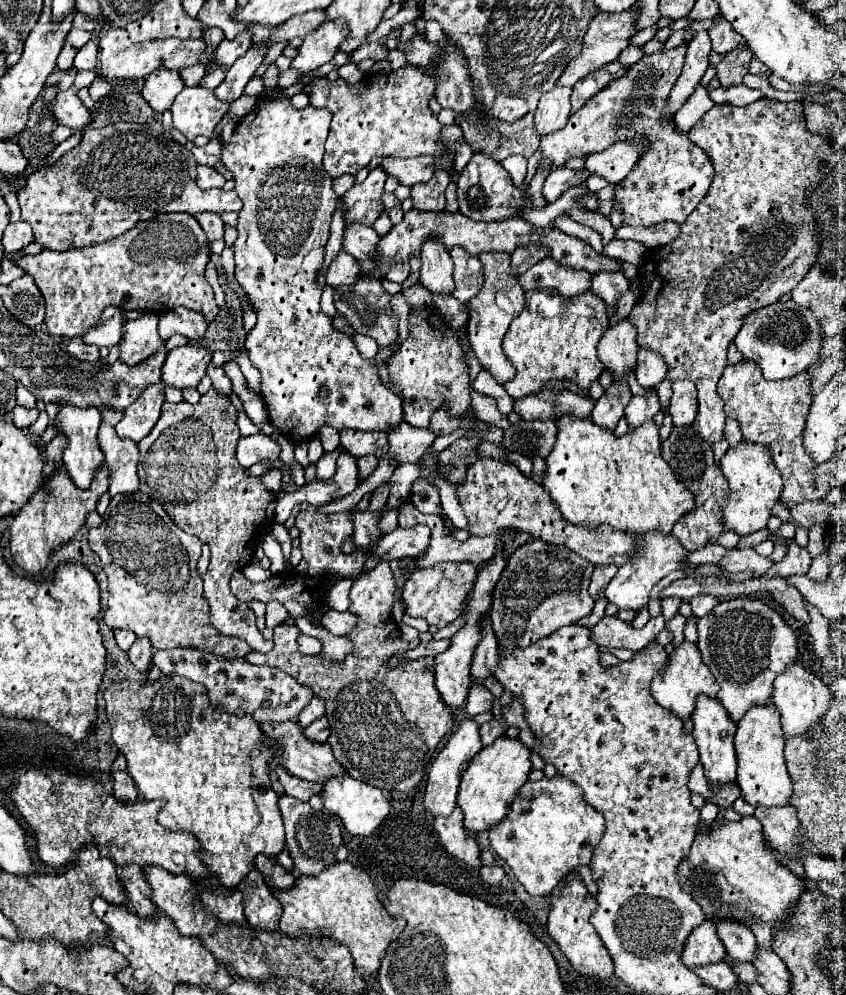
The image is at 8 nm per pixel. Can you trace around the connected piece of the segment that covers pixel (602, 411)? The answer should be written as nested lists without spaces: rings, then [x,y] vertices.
[[[614,381],[604,391],[604,395],[594,403],[590,419],[604,429],[614,429],[618,419],[624,415],[624,409],[626,409],[630,397],[632,397],[632,393],[630,393],[628,383],[626,381]]]

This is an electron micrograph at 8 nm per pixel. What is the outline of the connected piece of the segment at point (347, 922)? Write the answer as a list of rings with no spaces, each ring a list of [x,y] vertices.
[[[350,861],[326,865],[318,875],[302,875],[290,889],[274,889],[274,897],[282,903],[278,925],[284,933],[298,935],[300,929],[308,929],[312,933],[320,931],[322,935],[332,935],[348,947],[354,967],[370,975],[378,973],[378,965],[388,943],[398,937],[396,919],[380,905],[374,883],[364,869],[354,867]]]

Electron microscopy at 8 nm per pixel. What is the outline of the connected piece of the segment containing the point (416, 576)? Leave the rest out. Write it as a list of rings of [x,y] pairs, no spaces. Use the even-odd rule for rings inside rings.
[[[436,563],[432,567],[426,569],[418,569],[416,573],[410,575],[410,579],[404,585],[402,591],[402,599],[408,607],[408,615],[410,617],[422,617],[426,619],[430,625],[436,625],[438,629],[448,625],[450,621],[454,621],[456,617],[462,615],[464,607],[466,607],[466,597],[474,587],[476,581],[476,573],[478,567],[472,563]]]

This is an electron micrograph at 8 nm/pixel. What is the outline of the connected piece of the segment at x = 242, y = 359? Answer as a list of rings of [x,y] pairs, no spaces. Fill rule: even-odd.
[[[246,349],[240,351],[240,355],[238,355],[238,365],[240,365],[240,369],[242,369],[244,377],[246,377],[246,383],[248,383],[250,391],[254,391],[256,395],[260,395],[260,373],[258,373],[258,369],[252,367]]]

